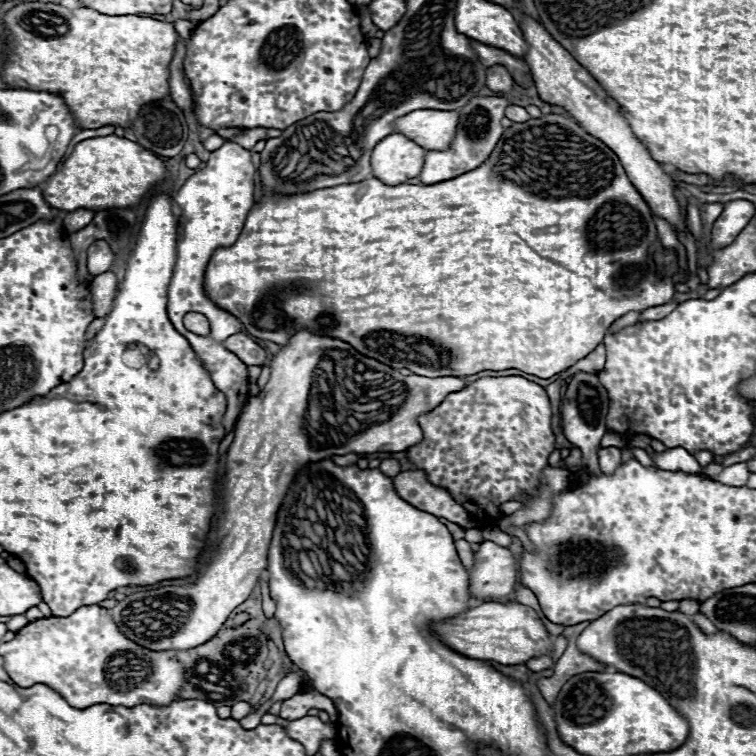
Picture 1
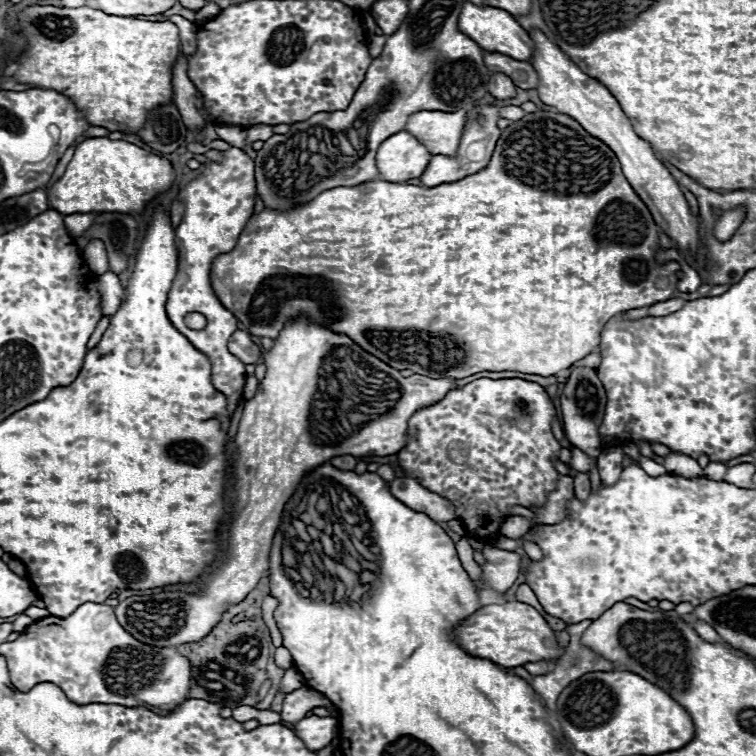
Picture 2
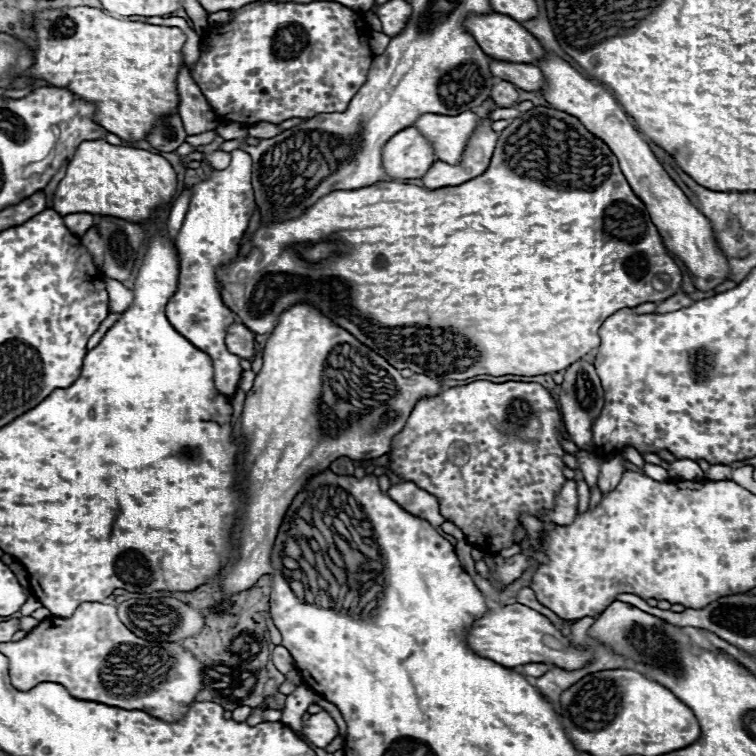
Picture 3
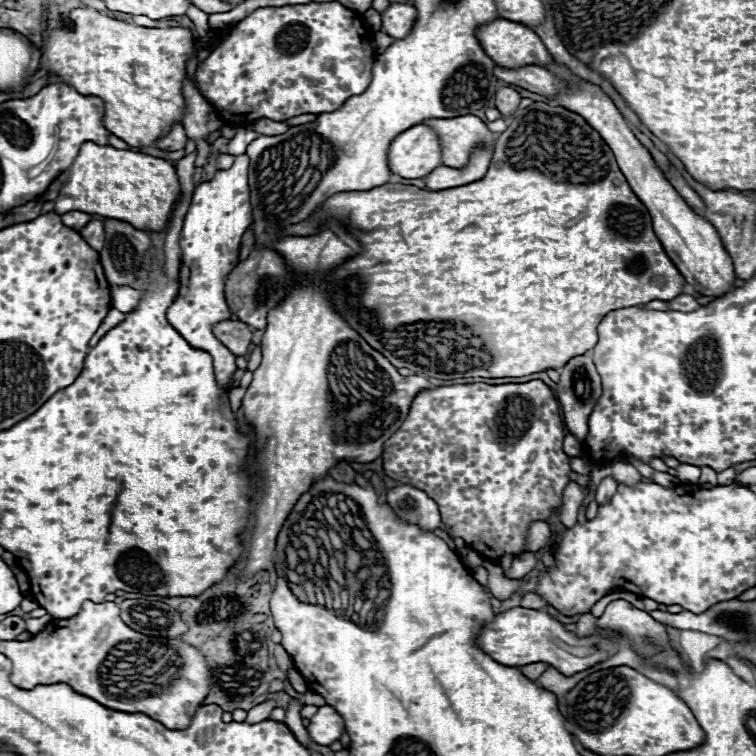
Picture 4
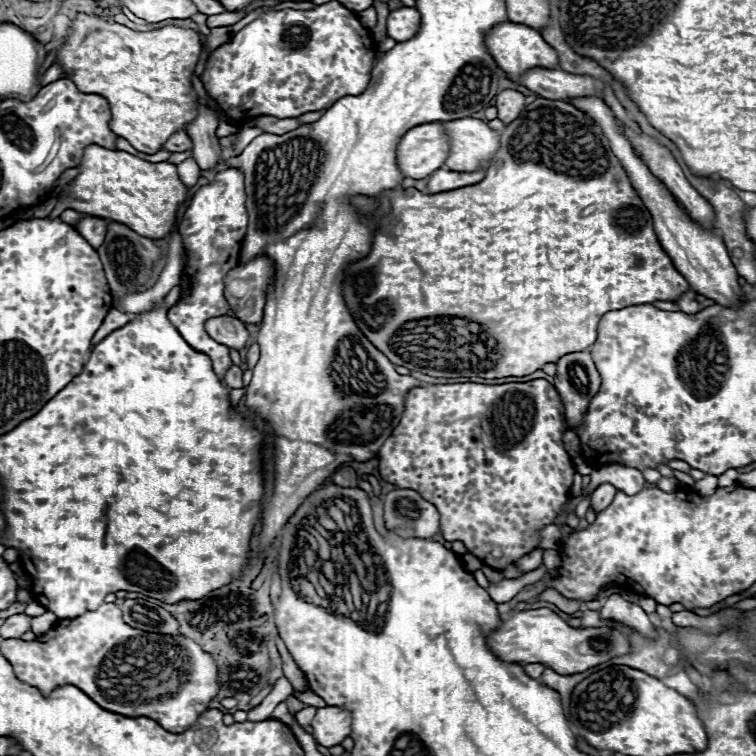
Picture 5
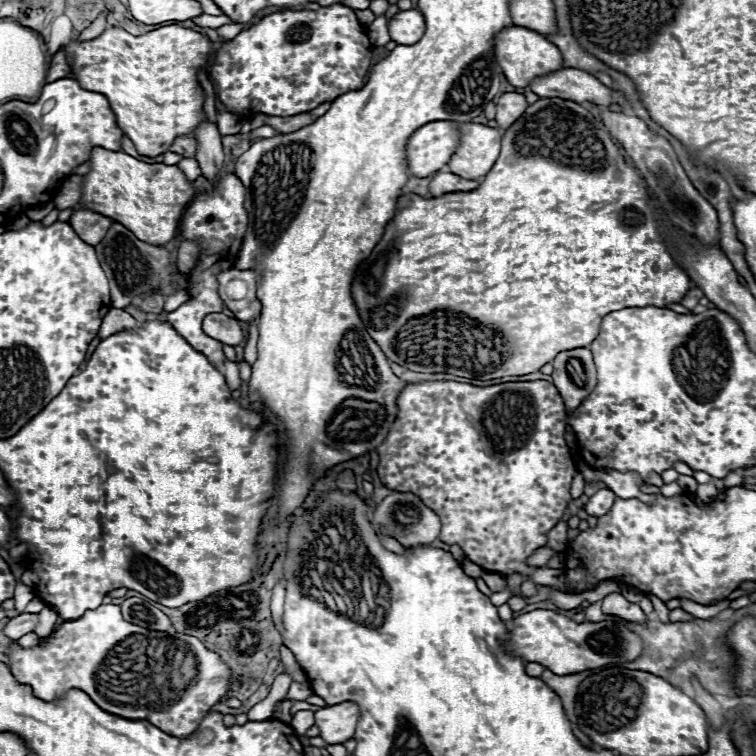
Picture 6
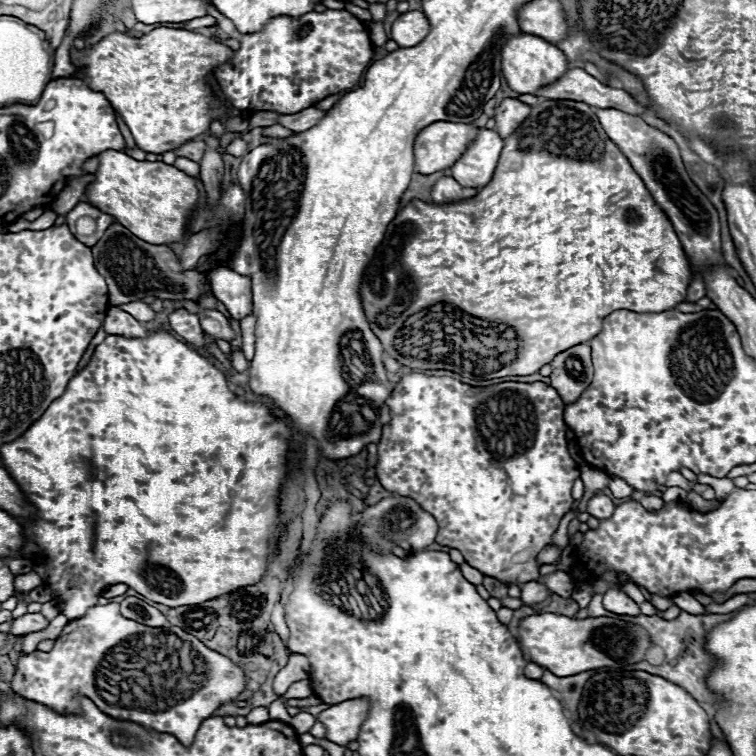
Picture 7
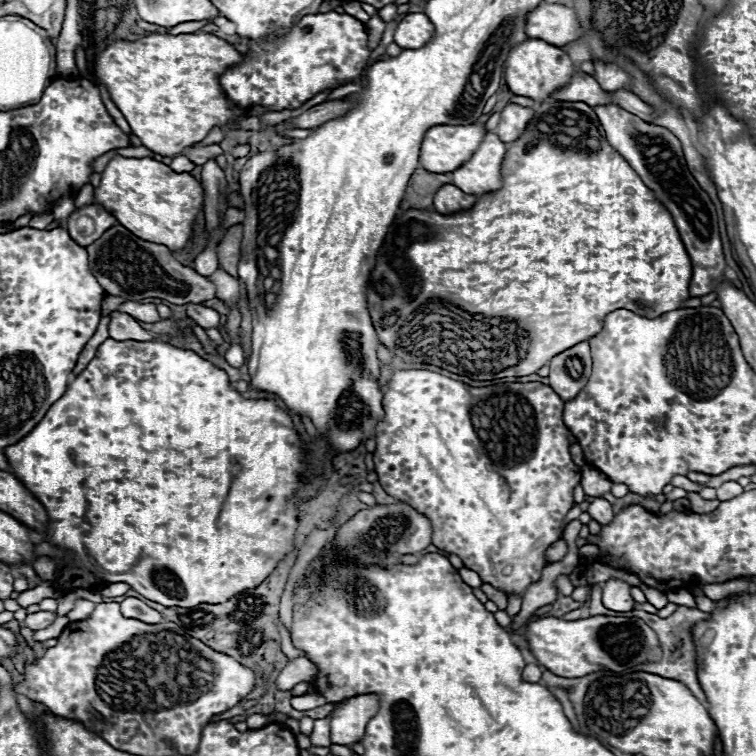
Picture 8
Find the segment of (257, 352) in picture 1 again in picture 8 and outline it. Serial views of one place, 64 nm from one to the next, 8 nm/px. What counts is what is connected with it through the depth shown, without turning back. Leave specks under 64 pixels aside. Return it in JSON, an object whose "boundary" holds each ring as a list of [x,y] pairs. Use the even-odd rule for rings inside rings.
{"boundary":[[[188,304],[186,312],[188,312],[188,318],[192,318],[202,328],[218,328],[220,324],[220,314],[202,304]]]}

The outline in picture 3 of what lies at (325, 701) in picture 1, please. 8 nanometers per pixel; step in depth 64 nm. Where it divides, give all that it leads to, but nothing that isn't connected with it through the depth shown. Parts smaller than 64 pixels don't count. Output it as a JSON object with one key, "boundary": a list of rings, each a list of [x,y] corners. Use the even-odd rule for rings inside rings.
{"boundary":[[[308,686],[296,688],[296,692],[286,698],[286,706],[284,706],[284,710],[282,710],[282,722],[284,722],[286,726],[294,728],[294,732],[296,732],[300,738],[304,738],[304,736],[302,736],[302,718],[304,718],[304,714],[306,714],[306,708],[308,708],[310,704],[314,704],[316,698],[318,698],[318,694],[316,694],[314,690],[310,690]]]}

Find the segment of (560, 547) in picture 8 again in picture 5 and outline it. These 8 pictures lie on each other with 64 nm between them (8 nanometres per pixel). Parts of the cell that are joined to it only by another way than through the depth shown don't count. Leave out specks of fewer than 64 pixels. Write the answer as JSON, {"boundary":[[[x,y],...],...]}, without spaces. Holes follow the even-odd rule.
{"boundary":[[[536,548],[534,552],[530,552],[530,554],[522,556],[522,558],[518,560],[516,568],[518,568],[520,572],[530,572],[530,570],[536,570],[536,568],[540,568],[540,566],[542,566],[542,556],[544,556],[544,550]]]}

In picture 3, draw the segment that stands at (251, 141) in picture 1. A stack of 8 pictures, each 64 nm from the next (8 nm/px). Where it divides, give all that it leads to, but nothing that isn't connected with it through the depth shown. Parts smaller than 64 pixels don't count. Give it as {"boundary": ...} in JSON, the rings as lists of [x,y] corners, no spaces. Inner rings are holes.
{"boundary":[[[258,122],[258,124],[250,126],[248,132],[250,132],[250,136],[256,136],[256,138],[274,138],[274,136],[278,136],[278,132],[282,132],[282,128],[278,124]]]}

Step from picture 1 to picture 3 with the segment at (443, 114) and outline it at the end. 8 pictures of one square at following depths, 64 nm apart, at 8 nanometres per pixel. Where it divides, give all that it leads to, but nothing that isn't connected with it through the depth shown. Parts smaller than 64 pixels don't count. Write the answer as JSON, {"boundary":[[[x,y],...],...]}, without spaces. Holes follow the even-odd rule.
{"boundary":[[[462,112],[458,116],[422,114],[412,126],[418,128],[434,146],[436,156],[448,164],[458,164],[466,148],[466,140],[478,128],[480,118],[474,112]]]}

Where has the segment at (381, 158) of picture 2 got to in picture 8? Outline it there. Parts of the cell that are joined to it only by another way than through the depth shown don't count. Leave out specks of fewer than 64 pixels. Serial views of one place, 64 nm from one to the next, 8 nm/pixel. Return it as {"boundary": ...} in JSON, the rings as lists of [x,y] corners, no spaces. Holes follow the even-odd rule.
{"boundary":[[[438,124],[432,126],[420,148],[422,168],[428,172],[454,172],[470,160],[470,156],[478,150],[486,136],[484,124],[468,124],[468,126],[448,126]]]}

